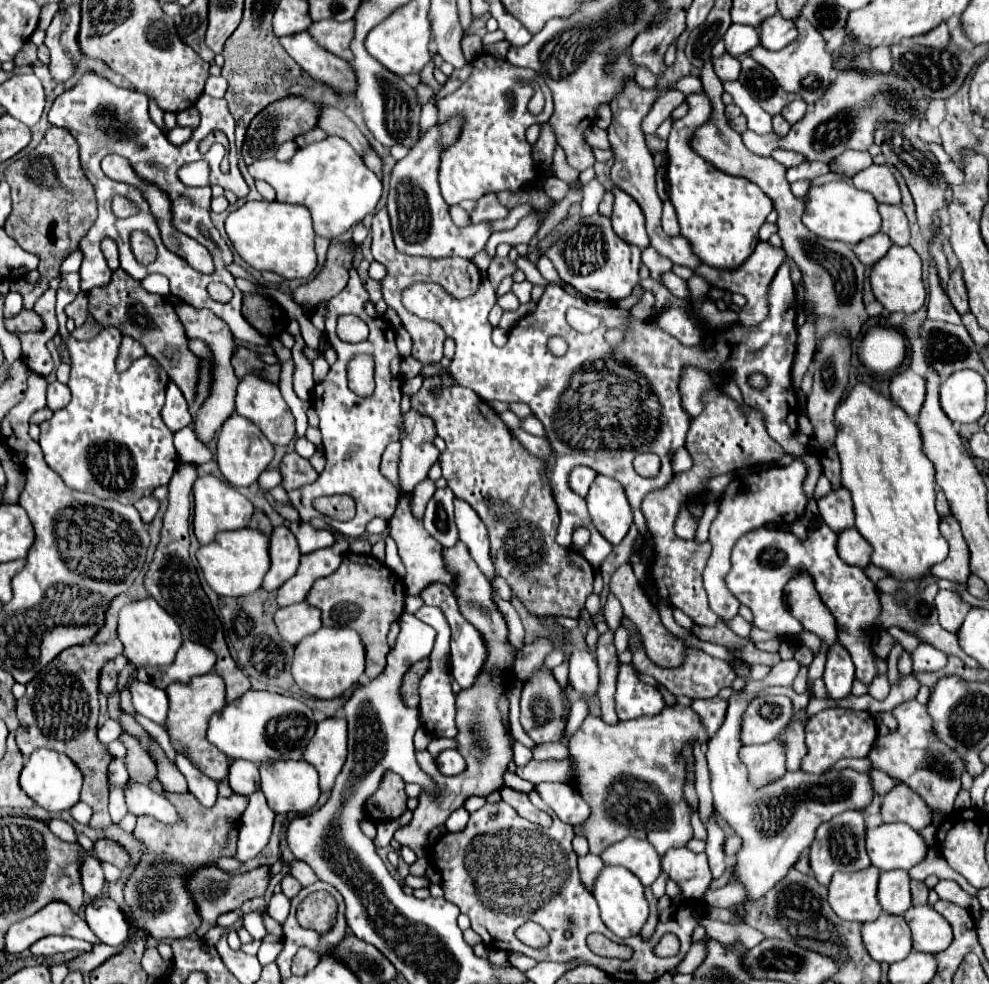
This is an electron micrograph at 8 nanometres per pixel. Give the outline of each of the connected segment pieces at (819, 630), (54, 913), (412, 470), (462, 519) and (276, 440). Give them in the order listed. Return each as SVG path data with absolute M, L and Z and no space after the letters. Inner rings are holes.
M804 570L786 584L786 602L792 616L798 618L806 630L818 634L822 640L828 642L828 646L834 644L836 640L834 618L820 600L820 594L812 578L808 578Z
M50 902L42 910L38 910L34 916L24 918L10 926L6 934L6 952L12 952L10 956L16 958L22 952L26 952L36 940L50 934L62 934L86 940L90 944L100 942L92 930L88 928L86 920L74 912L66 902Z
M410 410L406 414L406 434L402 442L400 454L400 484L402 490L412 494L414 488L428 478L428 470L438 460L438 448L434 448L432 440L436 436L434 422L418 412Z
M456 498L454 502L456 508L456 526L458 526L458 534L460 540L468 546L472 558L476 560L476 564L480 566L480 570L486 574L486 578L494 578L494 566L490 562L490 546L488 546L488 534L486 534L486 526L482 524L480 516L472 510L472 506L460 498Z
M246 376L240 380L238 384L238 394L236 394L236 412L244 418L248 418L250 422L254 422L262 434L274 444L274 446L288 446L290 440L296 434L294 428L294 416L292 410L288 408L286 400L282 398L280 390L276 384L270 384L258 376Z

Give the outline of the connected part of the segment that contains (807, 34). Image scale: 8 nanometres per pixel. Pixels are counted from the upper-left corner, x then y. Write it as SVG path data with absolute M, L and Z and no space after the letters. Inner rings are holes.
M802 14L796 19L796 28L800 30L800 38L796 38L796 42L792 42L792 46L786 46L784 50L778 50L778 52L770 52L762 46L756 46L748 54L758 64L768 68L786 92L796 92L796 94L802 96L802 100L806 104L816 104L824 96L824 92L828 90L828 86L832 82L830 74L832 74L832 68L834 68L834 58L826 50L826 42L820 36L820 32ZM808 76L818 78L818 82L802 82Z

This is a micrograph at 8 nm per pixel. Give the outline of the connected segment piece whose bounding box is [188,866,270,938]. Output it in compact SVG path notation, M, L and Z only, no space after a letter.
M216 866L210 868L202 868L198 874L192 876L192 880L188 880L188 888L200 908L200 916L202 916L202 926L200 932L196 932L196 936L204 936L212 926L216 926L218 916L232 912L232 910L240 910L240 906L246 900L252 900L256 896L264 896L270 884L270 866L260 866L252 872L244 872L244 874L236 874L230 878L228 872L218 870Z

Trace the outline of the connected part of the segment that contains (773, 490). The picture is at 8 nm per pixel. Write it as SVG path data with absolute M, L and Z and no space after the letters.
M794 460L790 466L774 466L770 470L762 470L756 474L736 476L730 486L724 490L724 500L720 504L718 516L710 526L710 542L712 542L712 556L704 568L704 590L710 598L712 612L728 622L738 614L740 602L730 594L724 584L724 576L730 570L730 552L736 540L756 528L766 524L792 524L804 514L806 496L802 490L802 482L806 478L806 466L800 460Z

